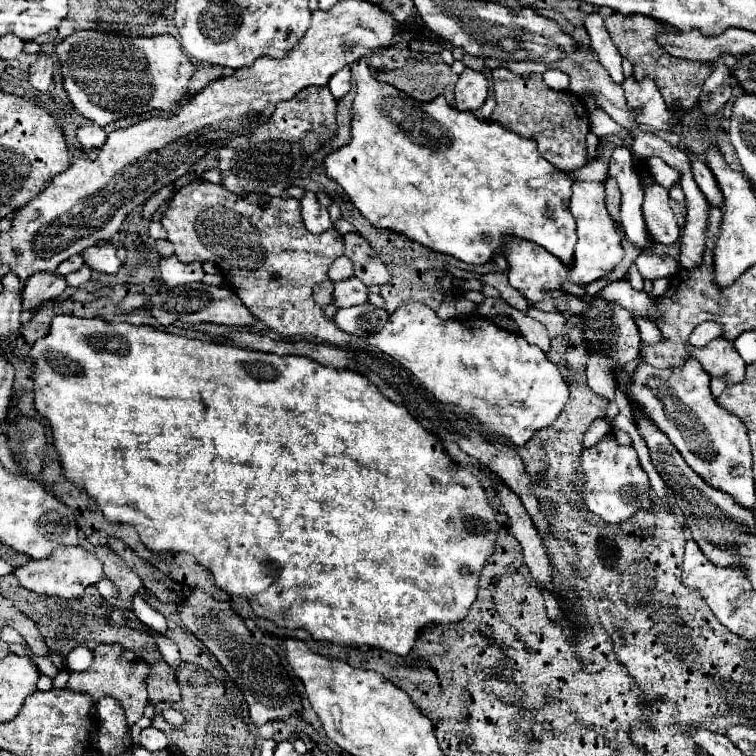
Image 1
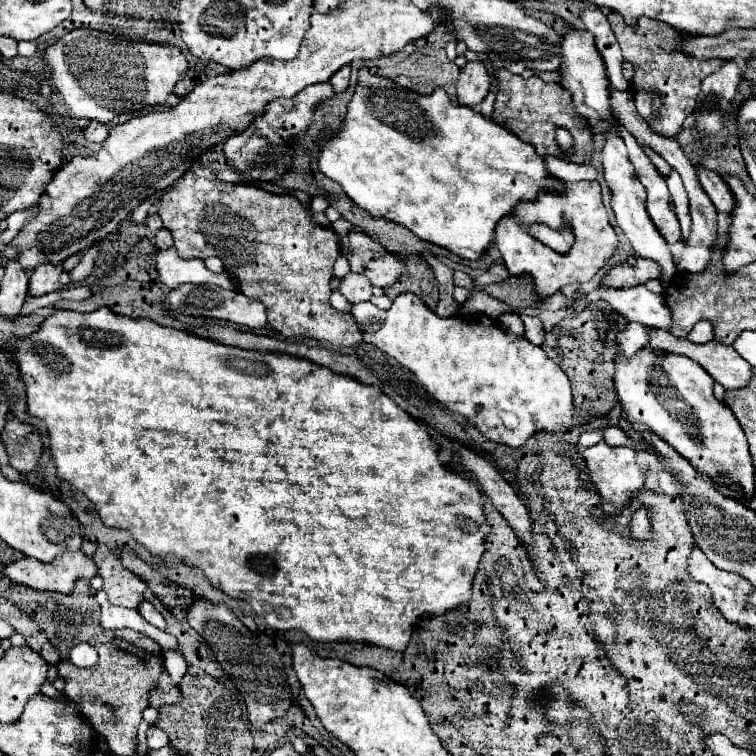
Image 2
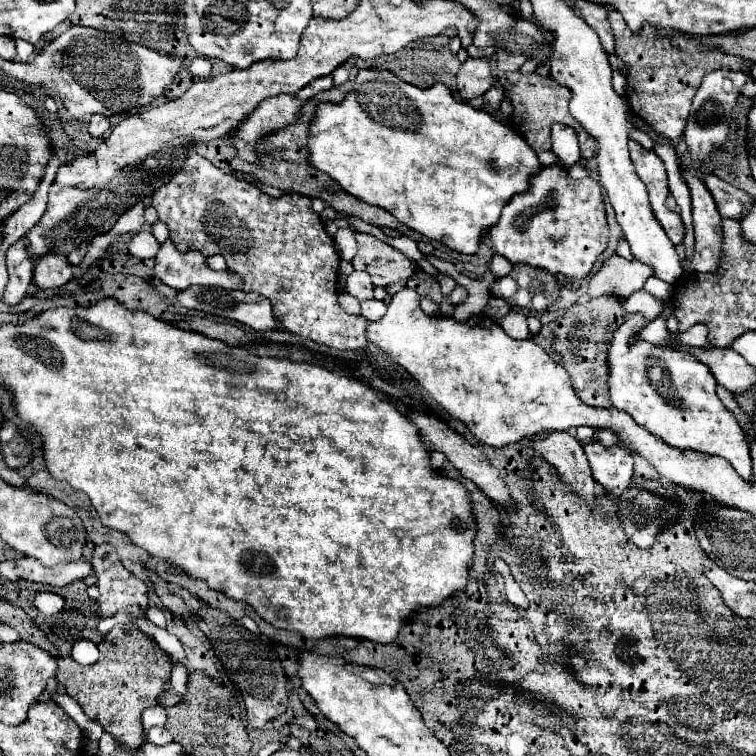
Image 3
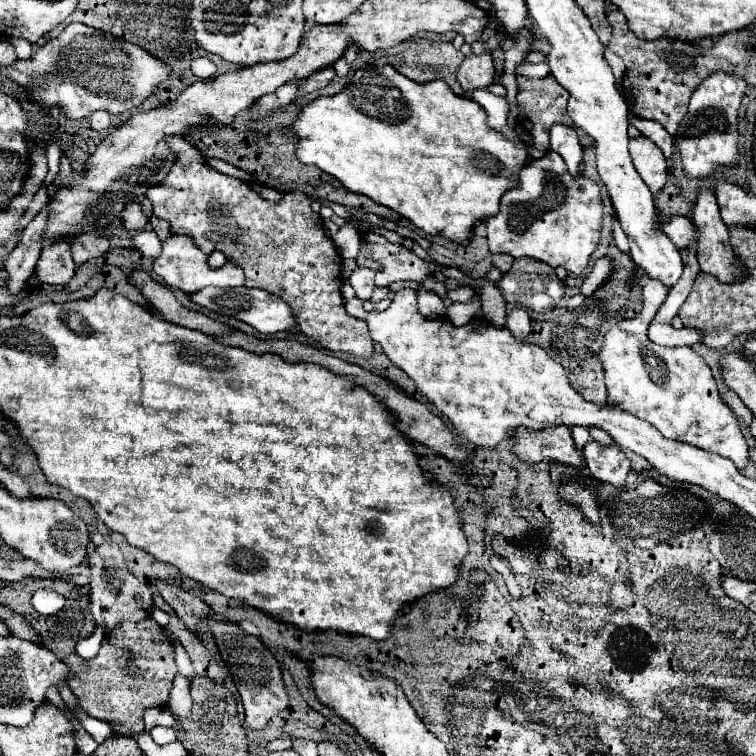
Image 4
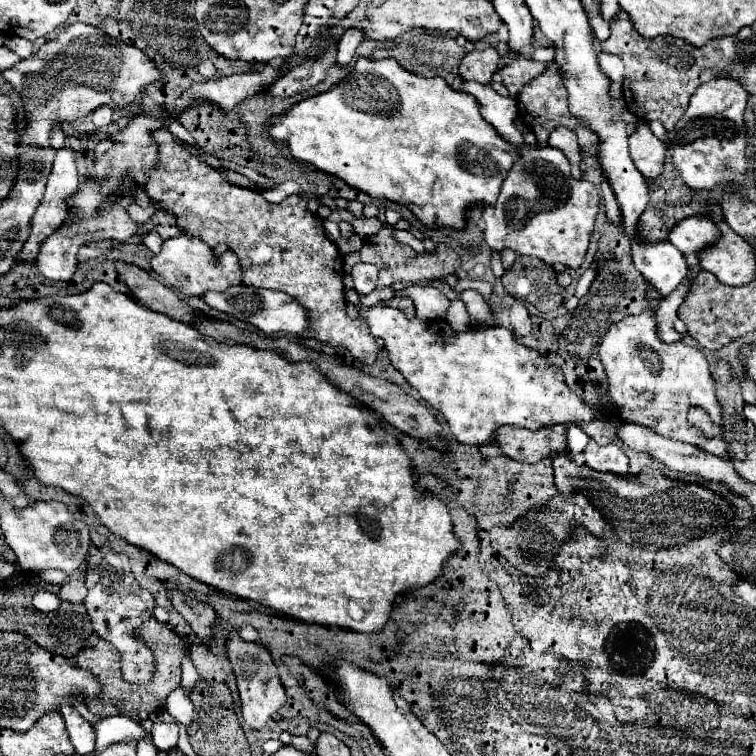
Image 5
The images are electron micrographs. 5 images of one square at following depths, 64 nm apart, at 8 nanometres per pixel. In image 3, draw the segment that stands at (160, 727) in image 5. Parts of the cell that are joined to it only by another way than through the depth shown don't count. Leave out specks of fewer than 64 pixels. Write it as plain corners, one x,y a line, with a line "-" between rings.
154,726
148,730
148,740
152,744
158,744
158,746
164,746
168,742
172,742
172,734
166,730
166,728
160,728
160,726

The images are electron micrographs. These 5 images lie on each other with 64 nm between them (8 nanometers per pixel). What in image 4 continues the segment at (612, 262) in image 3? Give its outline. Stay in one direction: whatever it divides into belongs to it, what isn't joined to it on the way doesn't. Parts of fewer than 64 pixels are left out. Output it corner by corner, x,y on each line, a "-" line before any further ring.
600,258
600,260
596,260
592,272
584,278
584,282
582,282
582,286
580,286
580,294
590,296
590,294
610,276
610,272
612,272
612,262
610,262
610,258

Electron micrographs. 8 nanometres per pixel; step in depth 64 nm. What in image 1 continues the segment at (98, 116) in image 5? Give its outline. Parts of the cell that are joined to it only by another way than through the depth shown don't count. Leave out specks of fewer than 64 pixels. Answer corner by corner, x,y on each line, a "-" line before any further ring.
90,124
90,126
78,128
76,136
78,136
80,144
86,146
86,148
100,148
106,142
106,132
98,124

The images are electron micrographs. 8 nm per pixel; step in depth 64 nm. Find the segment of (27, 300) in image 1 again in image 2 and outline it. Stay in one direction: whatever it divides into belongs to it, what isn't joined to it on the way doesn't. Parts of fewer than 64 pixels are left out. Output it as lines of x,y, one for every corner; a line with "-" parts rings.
42,264
32,270
28,292
34,296
42,296
54,290
62,290
68,284
70,284
70,274
60,264

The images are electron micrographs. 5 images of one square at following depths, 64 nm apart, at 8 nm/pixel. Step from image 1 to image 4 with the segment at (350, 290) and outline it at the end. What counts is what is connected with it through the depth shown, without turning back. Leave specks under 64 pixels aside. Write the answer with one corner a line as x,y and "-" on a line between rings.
358,266
352,276
348,278
348,282
352,284
352,288
356,290
356,296
360,300
370,300
372,290
374,290
374,270
372,268
364,268

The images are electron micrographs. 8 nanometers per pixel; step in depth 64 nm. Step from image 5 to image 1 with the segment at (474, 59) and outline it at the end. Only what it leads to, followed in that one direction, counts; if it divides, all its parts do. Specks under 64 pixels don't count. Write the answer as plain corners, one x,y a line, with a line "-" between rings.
466,68
456,82
456,108
478,110
488,96
488,80
482,72

